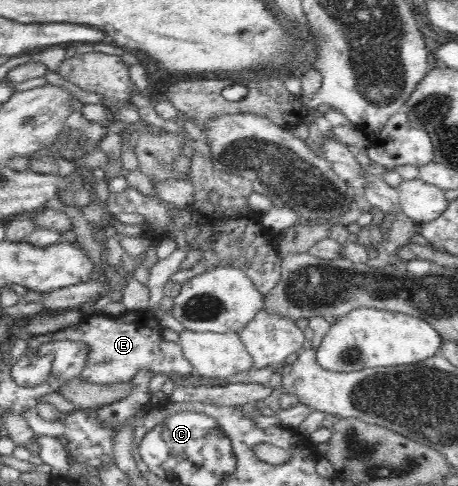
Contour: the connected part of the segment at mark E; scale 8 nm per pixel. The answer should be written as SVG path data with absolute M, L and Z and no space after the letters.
M149 310L127 311L119 318L107 317L104 314L84 314L79 323L55 333L43 334L27 340L31 349L54 341L71 340L87 344L87 363L78 376L83 381L99 385L129 382L139 371L148 369L152 375L178 373L187 376L193 374L193 366L183 356L179 342L163 338L164 327Z

